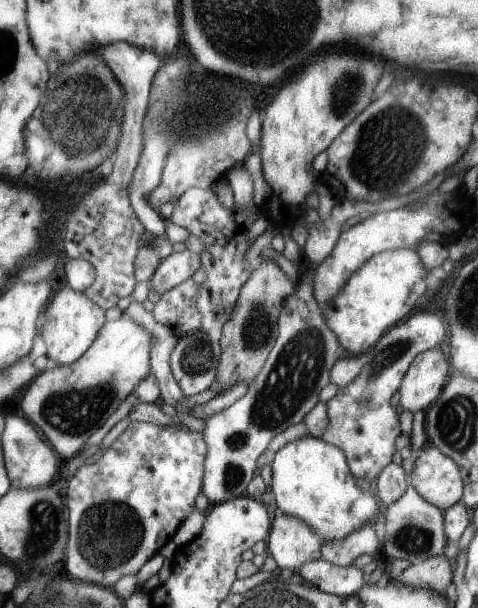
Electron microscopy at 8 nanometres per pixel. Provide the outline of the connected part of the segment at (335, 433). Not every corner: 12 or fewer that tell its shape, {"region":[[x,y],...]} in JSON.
{"region":[[414,310],[358,355],[360,375],[326,404],[321,438],[356,479],[392,463],[395,403],[444,321]]}

